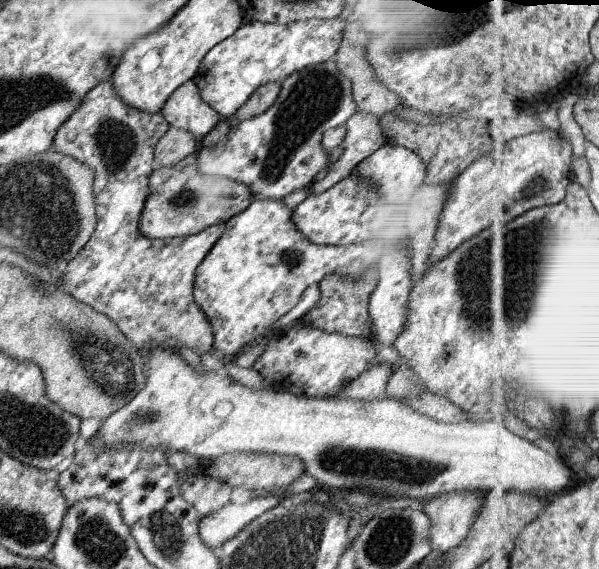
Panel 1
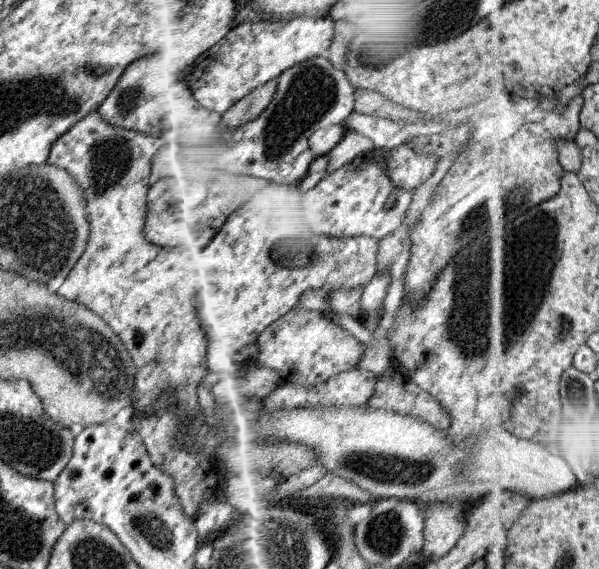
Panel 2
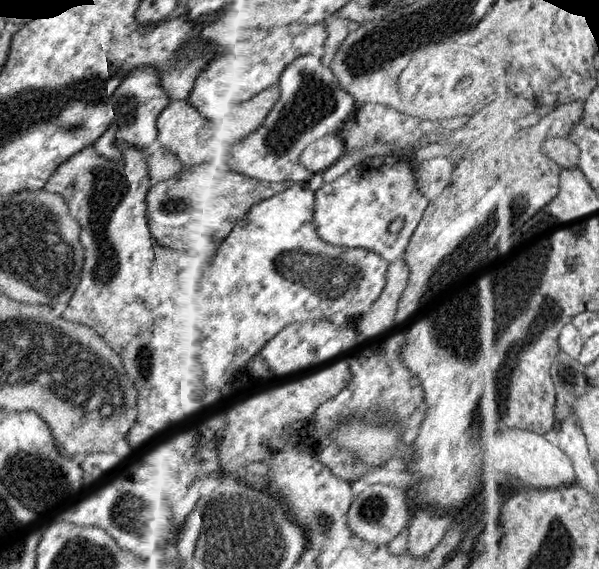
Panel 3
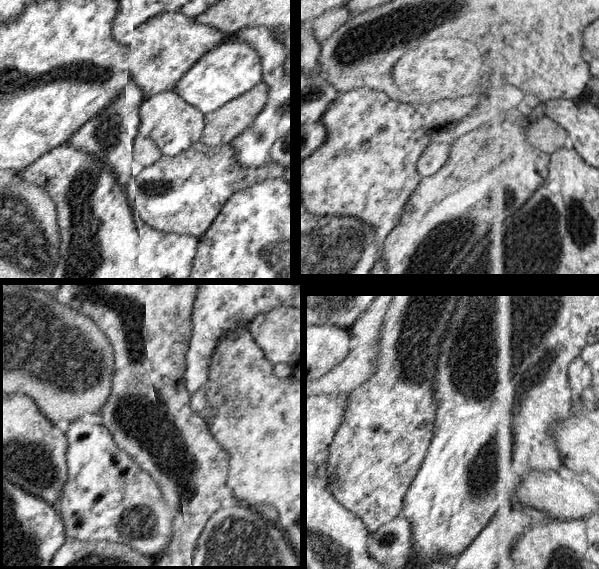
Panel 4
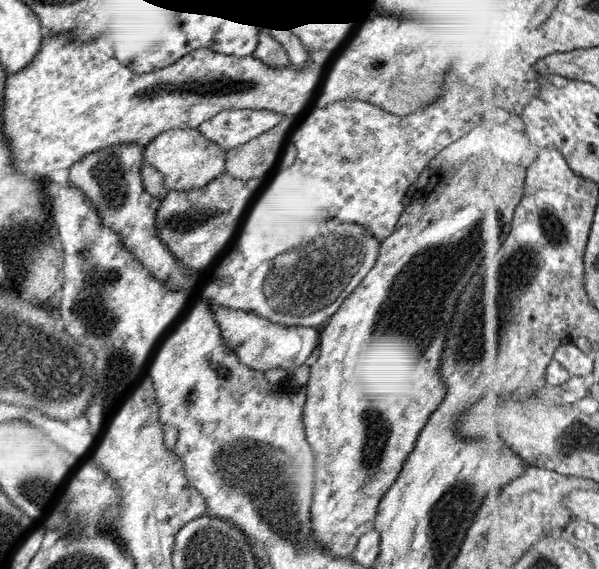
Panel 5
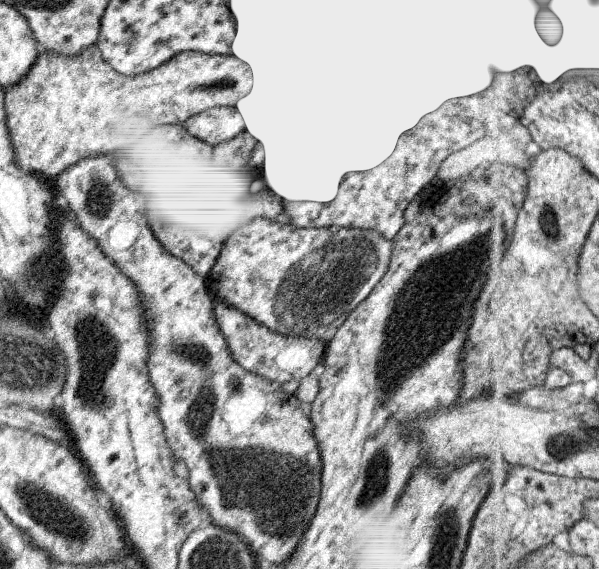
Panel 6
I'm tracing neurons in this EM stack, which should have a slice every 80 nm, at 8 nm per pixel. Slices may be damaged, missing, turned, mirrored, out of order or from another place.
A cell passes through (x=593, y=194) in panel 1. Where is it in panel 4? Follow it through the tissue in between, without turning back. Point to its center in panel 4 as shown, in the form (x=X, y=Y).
(x=590, y=128)

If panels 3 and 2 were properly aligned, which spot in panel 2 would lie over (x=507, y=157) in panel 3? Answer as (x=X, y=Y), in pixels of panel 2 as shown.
(x=501, y=155)

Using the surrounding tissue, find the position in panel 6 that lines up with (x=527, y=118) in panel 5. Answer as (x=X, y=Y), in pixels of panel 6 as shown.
(x=534, y=122)

